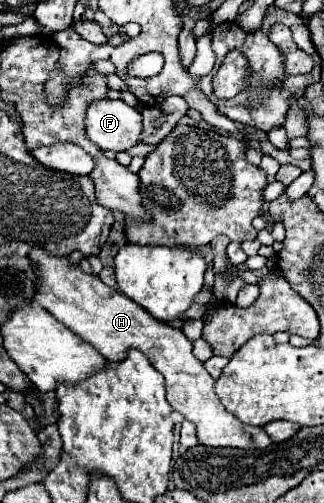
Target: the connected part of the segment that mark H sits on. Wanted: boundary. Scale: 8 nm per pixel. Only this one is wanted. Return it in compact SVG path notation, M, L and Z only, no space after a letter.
M35 248L29 254L29 258L39 266L35 302L39 306L43 306L47 312L51 312L69 330L73 330L75 334L79 334L85 342L93 344L105 356L107 362L121 362L131 348L141 350L147 356L147 360L155 366L155 370L163 374L165 384L167 384L167 402L171 404L171 408L177 410L177 412L181 412L189 422L193 422L197 426L199 444L211 446L211 448L245 448L245 450L247 448L267 448L269 446L269 436L267 436L267 432L263 428L241 424L231 412L225 410L225 406L221 404L221 400L217 398L217 394L213 390L215 380L203 368L203 364L193 356L191 342L185 338L185 334L179 328L173 328L171 324L165 324L165 322L157 322L157 318L153 318L145 308L137 306L125 294L121 294L121 292L105 286L97 276L83 274L79 266L77 268L71 268L71 264L69 264L67 258L55 258L55 256L47 254L41 248Z

